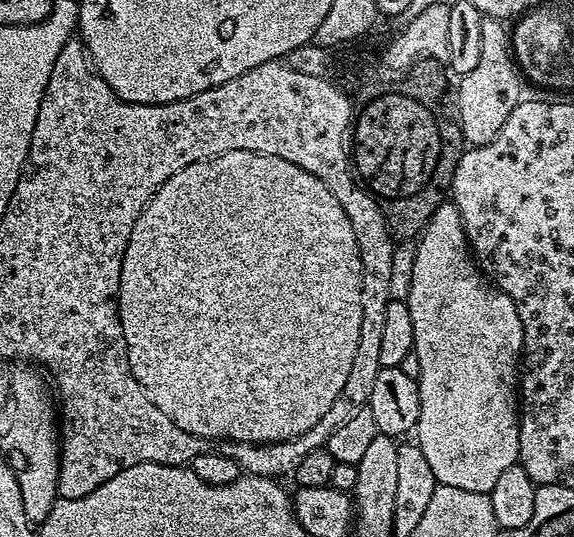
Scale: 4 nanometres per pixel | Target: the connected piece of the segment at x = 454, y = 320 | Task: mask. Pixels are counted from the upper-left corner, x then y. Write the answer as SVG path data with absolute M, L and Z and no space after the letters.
M443 203L437 207L415 247L414 279L407 299L410 319L414 319L414 352L420 364L420 414L414 441L426 455L439 484L491 494L498 475L520 460L518 366L524 351L522 319L510 295L489 283L478 268L456 205Z

